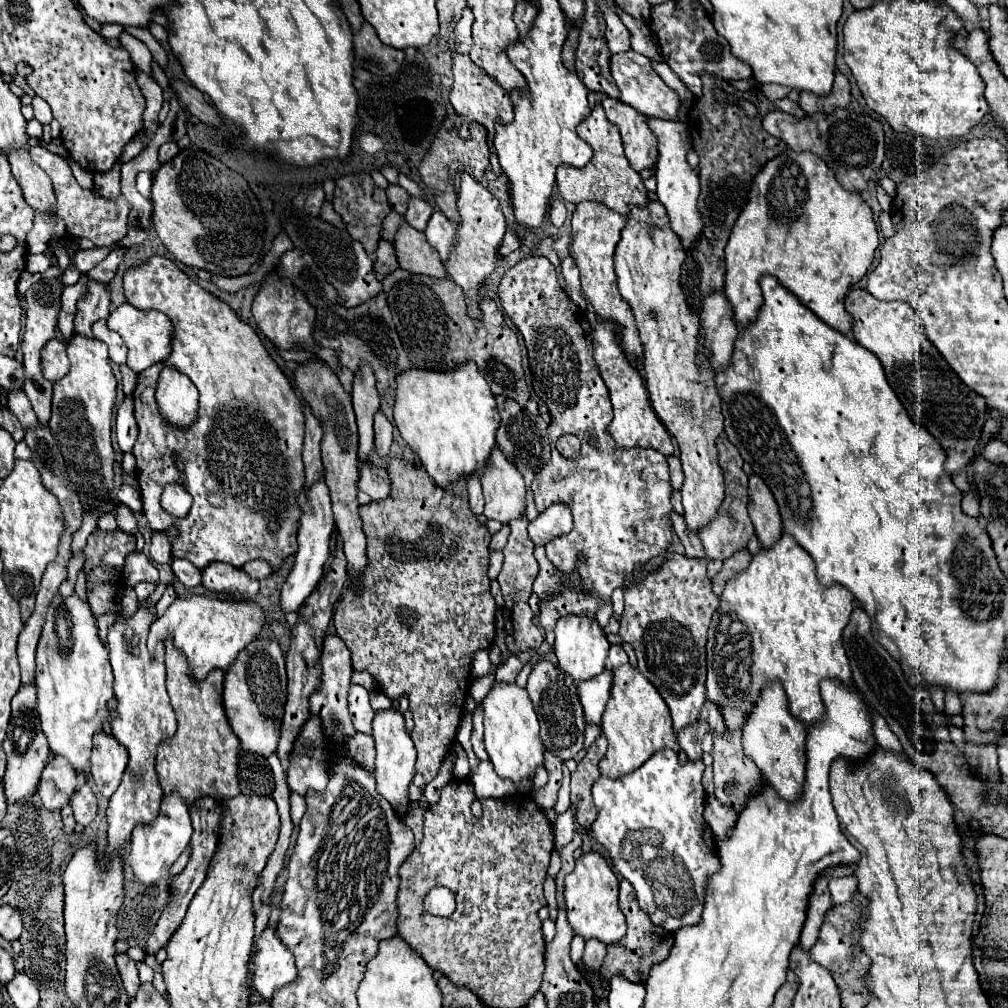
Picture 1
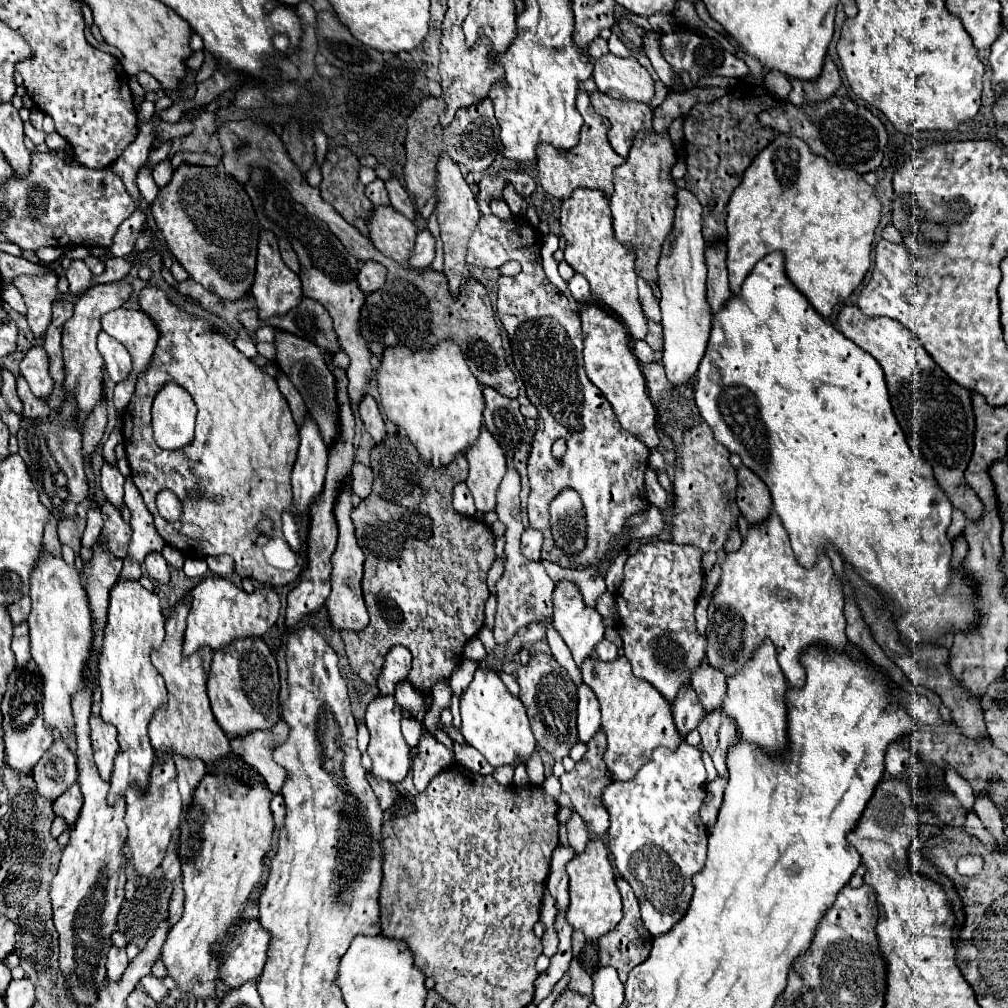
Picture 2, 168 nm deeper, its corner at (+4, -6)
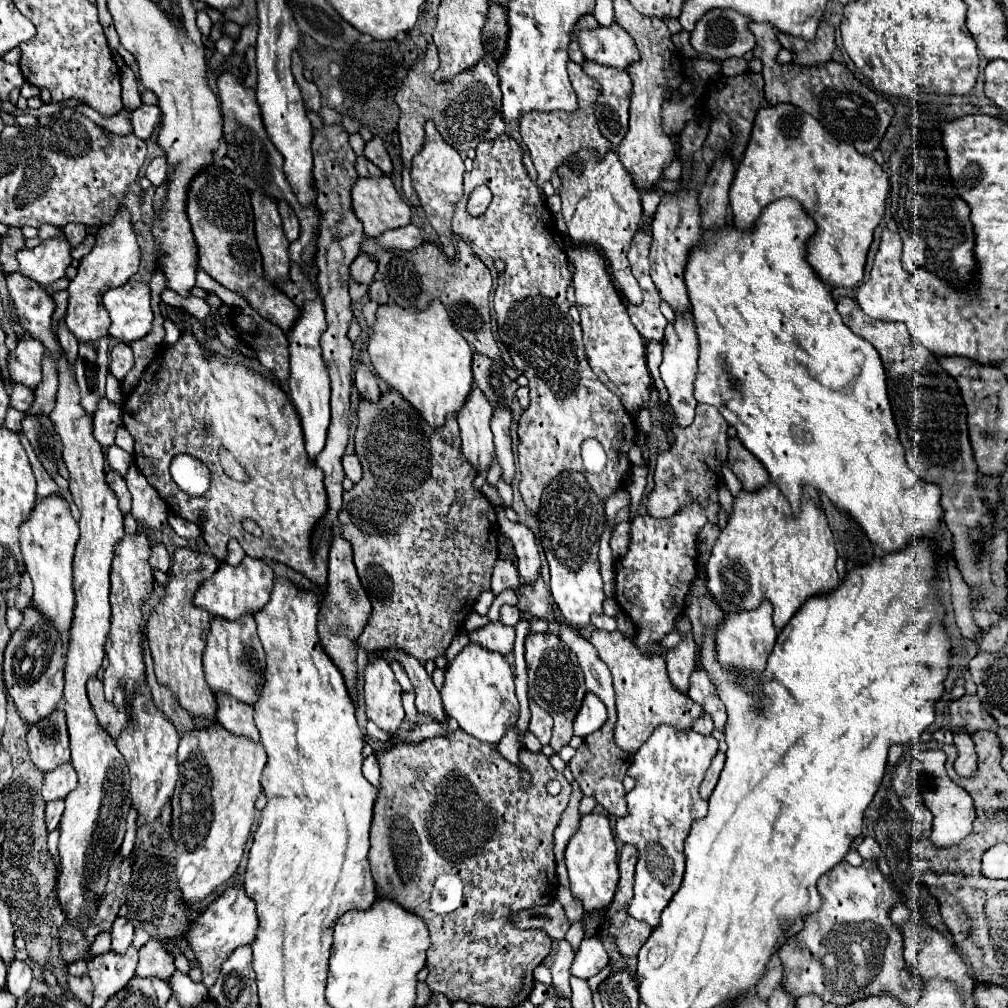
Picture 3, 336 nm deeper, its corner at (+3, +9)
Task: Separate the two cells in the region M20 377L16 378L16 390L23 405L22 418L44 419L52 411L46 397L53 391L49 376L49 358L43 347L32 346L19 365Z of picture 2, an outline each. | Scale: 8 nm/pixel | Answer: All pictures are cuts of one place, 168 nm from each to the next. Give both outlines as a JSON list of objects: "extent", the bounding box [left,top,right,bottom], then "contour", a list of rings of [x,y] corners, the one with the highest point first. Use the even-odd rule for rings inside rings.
[{"extent":[19,345,53,399],"contour":[[[33,345],[27,351],[19,365],[19,373],[35,397],[46,399],[53,391],[53,381],[49,376],[49,358],[43,347]]]},{"extent":[16,377,52,419],"contour":[[[22,377],[16,378],[16,390],[23,405],[22,418],[44,419],[50,417],[52,411],[47,405],[46,399],[35,397]]]}]

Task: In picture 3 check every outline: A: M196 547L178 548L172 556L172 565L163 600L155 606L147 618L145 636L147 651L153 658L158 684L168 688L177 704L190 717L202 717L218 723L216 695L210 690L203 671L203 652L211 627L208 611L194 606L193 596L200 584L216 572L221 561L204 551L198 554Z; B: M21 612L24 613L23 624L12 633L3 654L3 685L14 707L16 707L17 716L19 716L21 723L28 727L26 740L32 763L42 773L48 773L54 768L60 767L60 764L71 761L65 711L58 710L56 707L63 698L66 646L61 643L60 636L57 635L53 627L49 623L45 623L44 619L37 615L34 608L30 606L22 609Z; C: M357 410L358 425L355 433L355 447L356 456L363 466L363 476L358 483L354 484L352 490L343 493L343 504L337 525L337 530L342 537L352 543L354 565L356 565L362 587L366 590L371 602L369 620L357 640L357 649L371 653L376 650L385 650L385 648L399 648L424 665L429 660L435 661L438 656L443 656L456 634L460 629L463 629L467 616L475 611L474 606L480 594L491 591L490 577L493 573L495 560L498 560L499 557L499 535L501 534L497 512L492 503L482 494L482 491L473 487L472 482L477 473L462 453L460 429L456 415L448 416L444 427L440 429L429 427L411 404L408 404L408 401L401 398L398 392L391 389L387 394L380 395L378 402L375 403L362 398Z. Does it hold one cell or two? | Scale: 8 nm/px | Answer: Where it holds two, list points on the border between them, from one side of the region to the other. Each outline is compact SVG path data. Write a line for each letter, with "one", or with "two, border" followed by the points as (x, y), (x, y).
A: one
B: two, border (56, 708), (46, 718), (28, 727)
C: one

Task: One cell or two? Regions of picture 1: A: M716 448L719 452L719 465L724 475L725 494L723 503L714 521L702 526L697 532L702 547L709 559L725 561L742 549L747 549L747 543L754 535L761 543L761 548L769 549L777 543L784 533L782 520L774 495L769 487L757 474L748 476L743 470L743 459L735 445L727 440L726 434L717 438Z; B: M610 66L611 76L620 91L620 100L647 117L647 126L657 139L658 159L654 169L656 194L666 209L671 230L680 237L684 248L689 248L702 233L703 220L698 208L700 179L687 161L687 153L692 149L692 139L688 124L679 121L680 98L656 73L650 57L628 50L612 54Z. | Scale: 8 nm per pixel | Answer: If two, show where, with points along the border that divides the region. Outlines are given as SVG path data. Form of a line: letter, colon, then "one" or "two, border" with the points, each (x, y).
A: two, border (749, 476), (747, 482), (747, 511), (756, 534)
B: two, border (647, 118), (656, 117), (664, 121), (678, 121)

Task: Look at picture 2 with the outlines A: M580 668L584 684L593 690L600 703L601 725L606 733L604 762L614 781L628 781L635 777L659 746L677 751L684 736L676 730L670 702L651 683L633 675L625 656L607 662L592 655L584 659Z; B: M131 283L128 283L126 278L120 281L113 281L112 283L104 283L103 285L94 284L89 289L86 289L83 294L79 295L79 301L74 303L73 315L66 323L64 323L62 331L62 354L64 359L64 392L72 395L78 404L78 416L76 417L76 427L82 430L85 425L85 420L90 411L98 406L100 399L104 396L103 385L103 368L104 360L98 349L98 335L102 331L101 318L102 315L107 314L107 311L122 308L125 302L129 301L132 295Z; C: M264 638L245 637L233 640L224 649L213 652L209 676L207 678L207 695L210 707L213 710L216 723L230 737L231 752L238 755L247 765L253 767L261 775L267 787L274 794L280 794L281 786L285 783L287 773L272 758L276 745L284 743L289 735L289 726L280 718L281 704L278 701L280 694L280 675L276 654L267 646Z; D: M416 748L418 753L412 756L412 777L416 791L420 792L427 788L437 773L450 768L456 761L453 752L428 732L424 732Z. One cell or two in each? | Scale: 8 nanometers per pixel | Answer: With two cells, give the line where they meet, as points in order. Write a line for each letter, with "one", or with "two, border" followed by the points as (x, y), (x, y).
A: one
B: one
C: two, border (280, 718), (269, 728), (252, 730), (249, 733), (230, 738)
D: one

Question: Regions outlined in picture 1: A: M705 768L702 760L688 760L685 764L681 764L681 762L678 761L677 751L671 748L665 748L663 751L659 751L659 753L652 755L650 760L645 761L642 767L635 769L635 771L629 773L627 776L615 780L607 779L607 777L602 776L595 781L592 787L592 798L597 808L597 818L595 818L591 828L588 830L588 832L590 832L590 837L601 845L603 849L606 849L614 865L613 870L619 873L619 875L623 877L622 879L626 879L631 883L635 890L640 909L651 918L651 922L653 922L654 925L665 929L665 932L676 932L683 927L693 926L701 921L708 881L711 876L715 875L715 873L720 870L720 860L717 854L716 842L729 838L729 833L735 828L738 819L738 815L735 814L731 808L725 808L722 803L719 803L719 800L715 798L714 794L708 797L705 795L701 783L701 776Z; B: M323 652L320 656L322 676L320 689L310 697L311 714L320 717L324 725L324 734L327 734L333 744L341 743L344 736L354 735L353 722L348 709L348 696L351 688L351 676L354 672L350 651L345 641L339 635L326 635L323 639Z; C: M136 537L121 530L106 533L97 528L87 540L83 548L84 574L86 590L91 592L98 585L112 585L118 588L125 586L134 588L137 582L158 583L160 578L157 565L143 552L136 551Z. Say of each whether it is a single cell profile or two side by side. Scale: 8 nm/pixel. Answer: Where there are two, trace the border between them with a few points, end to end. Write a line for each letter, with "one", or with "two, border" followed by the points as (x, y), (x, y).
A: two, border (706, 796), (703, 818), (716, 841)
B: one
C: two, border (135, 551), (131, 552), (124, 562), (122, 575), (125, 585)

